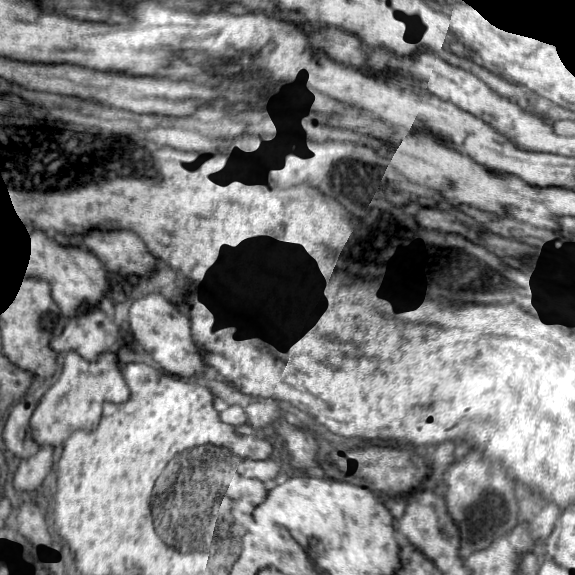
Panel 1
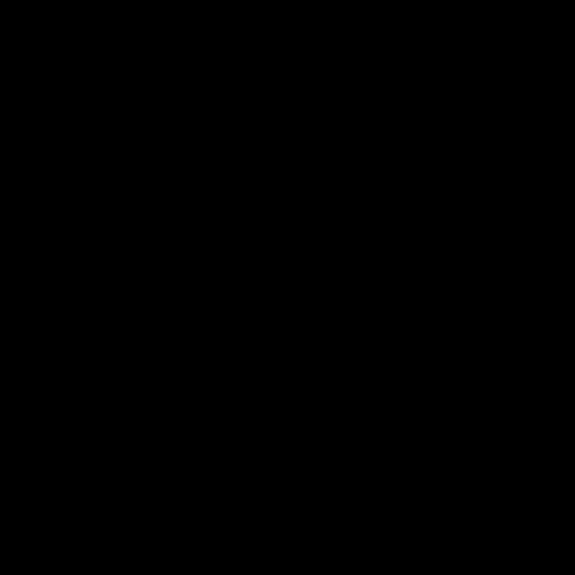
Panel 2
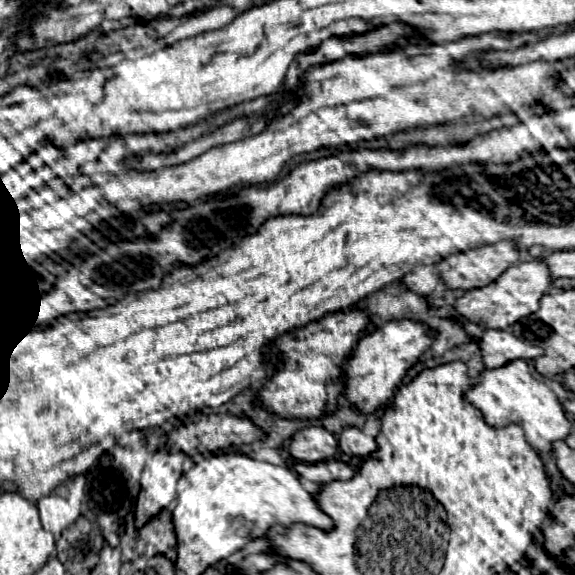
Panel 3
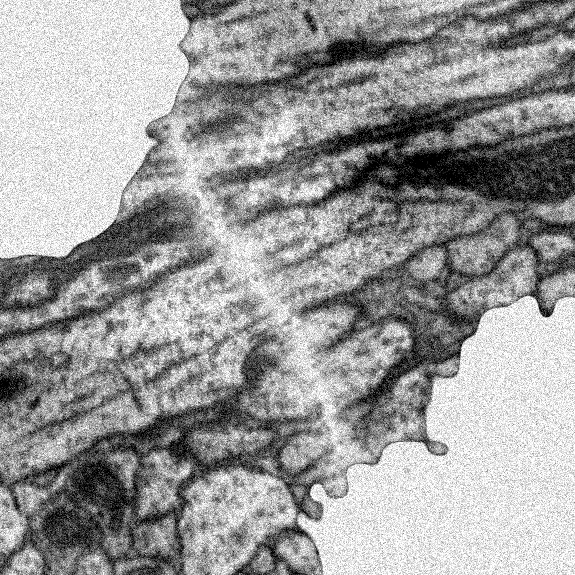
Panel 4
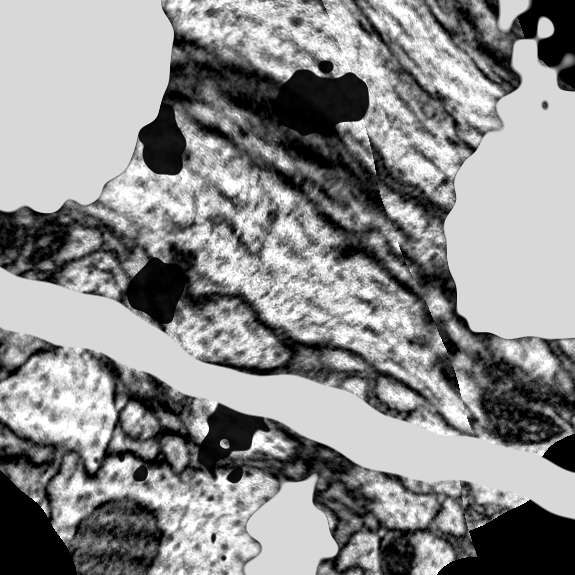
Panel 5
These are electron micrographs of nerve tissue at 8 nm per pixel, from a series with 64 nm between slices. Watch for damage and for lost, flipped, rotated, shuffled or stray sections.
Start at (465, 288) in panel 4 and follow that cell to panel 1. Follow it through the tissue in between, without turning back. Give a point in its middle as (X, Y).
(75, 279)

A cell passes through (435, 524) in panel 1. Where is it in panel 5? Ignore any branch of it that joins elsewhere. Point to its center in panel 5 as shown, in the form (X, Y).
(99, 273)

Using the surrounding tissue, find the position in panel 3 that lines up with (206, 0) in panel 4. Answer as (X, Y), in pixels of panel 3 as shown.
(210, 10)

